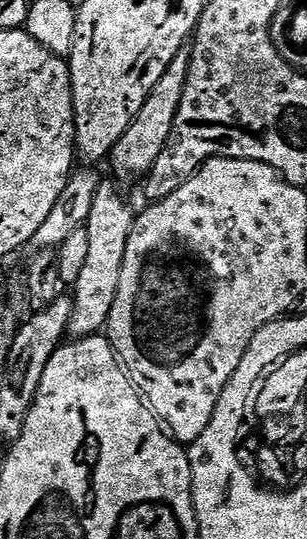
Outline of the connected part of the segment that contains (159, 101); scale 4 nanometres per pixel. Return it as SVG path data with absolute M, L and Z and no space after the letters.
M182 49L175 57L171 57L171 65L163 69L163 77L155 81L155 89L149 91L147 101L143 101L143 109L131 121L127 133L119 137L119 141L113 146L111 164L116 178L144 180L149 170L155 165L159 153L167 145L167 137L171 137L171 129L175 125L175 113L179 113L179 101L183 99L183 85L187 83L187 73L191 65L191 50Z

